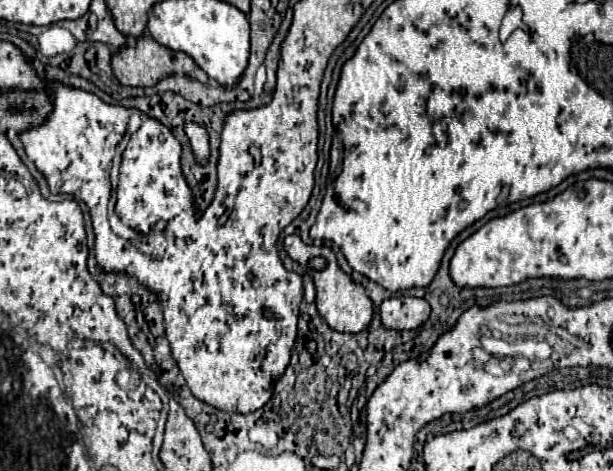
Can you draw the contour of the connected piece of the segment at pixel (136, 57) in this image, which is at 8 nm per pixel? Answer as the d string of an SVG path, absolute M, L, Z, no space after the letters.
M149 33L141 35L135 43L135 47L123 47L119 49L113 59L111 59L111 65L113 65L113 73L115 77L119 79L121 85L141 85L141 87L151 87L155 85L159 79L167 77L167 75L173 75L173 73L181 73L181 75L189 75L189 77L195 77L199 79L201 83L207 83L209 77L207 73L183 51L173 51L173 49L167 49L163 45L159 45Z

